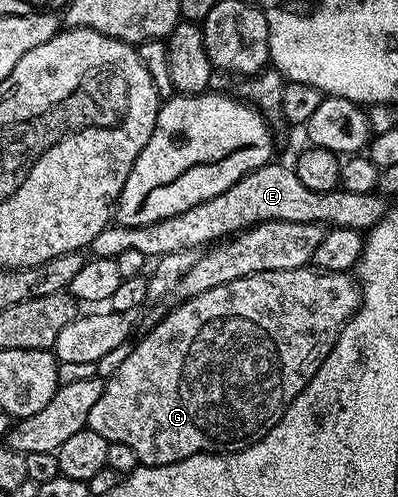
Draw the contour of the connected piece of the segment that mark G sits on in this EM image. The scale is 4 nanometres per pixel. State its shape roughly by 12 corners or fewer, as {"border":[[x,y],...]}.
{"border":[[261,271],[178,302],[87,428],[140,465],[257,443],[363,290]]}

